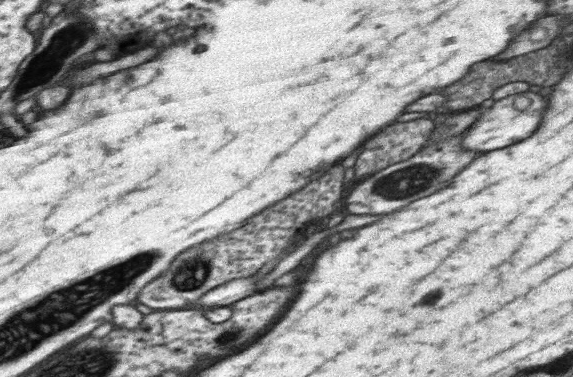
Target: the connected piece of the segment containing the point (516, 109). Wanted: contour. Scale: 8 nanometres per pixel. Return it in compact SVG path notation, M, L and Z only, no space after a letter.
M530 91L496 100L490 107L484 109L482 114L478 115L476 122L472 122L472 125L465 129L466 133L460 137L462 145L466 145L466 149L476 151L476 153L512 145L512 143L528 137L538 127L542 109L544 109L544 97Z

